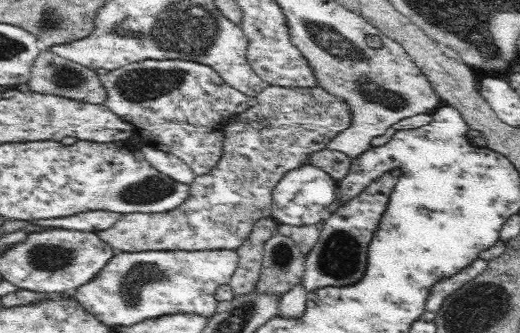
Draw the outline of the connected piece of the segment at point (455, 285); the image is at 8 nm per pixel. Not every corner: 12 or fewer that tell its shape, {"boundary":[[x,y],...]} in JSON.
{"boundary":[[479,258],[431,288],[425,310],[437,313],[448,296],[487,269]]}

